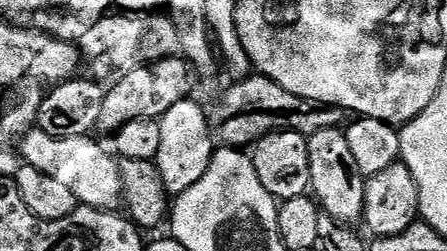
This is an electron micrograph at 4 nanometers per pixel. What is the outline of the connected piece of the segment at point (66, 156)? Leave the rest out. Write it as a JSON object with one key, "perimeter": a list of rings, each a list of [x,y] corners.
{"perimeter":[[[39,129],[28,130],[19,143],[24,165],[47,172],[54,180],[60,180],[82,206],[96,210],[116,211],[122,205],[121,168],[118,159],[108,154],[93,136],[56,138]]]}

